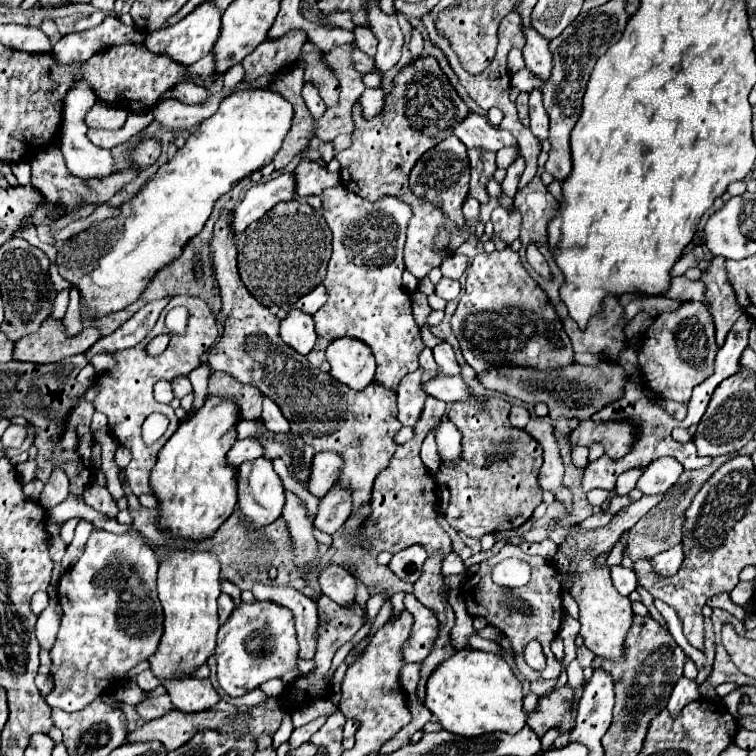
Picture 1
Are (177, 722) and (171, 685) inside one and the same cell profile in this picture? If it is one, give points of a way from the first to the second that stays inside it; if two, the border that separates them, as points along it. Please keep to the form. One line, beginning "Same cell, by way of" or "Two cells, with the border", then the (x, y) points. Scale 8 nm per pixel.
Two cells, with the border (173, 709), (179, 710), (184, 714), (195, 714), (198, 712), (211, 710), (212, 708), (214, 708), (214, 706), (216, 706)

